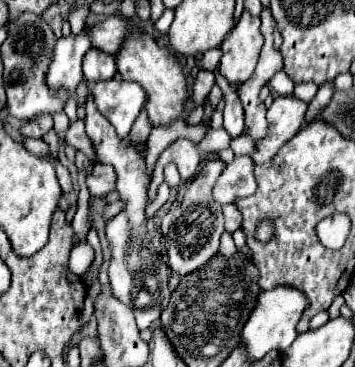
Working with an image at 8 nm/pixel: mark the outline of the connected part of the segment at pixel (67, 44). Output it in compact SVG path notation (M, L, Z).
M84 26L80 34L60 36L54 48L54 58L48 70L48 86L56 92L58 88L66 88L72 96L66 102L66 116L70 122L76 122L76 96L74 90L82 76L82 58L92 48L90 44L90 28Z

